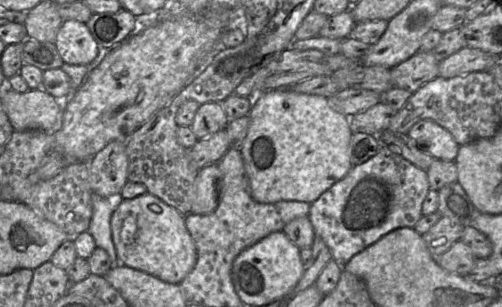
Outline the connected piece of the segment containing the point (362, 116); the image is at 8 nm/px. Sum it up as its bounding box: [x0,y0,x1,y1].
[349,102,397,136]

